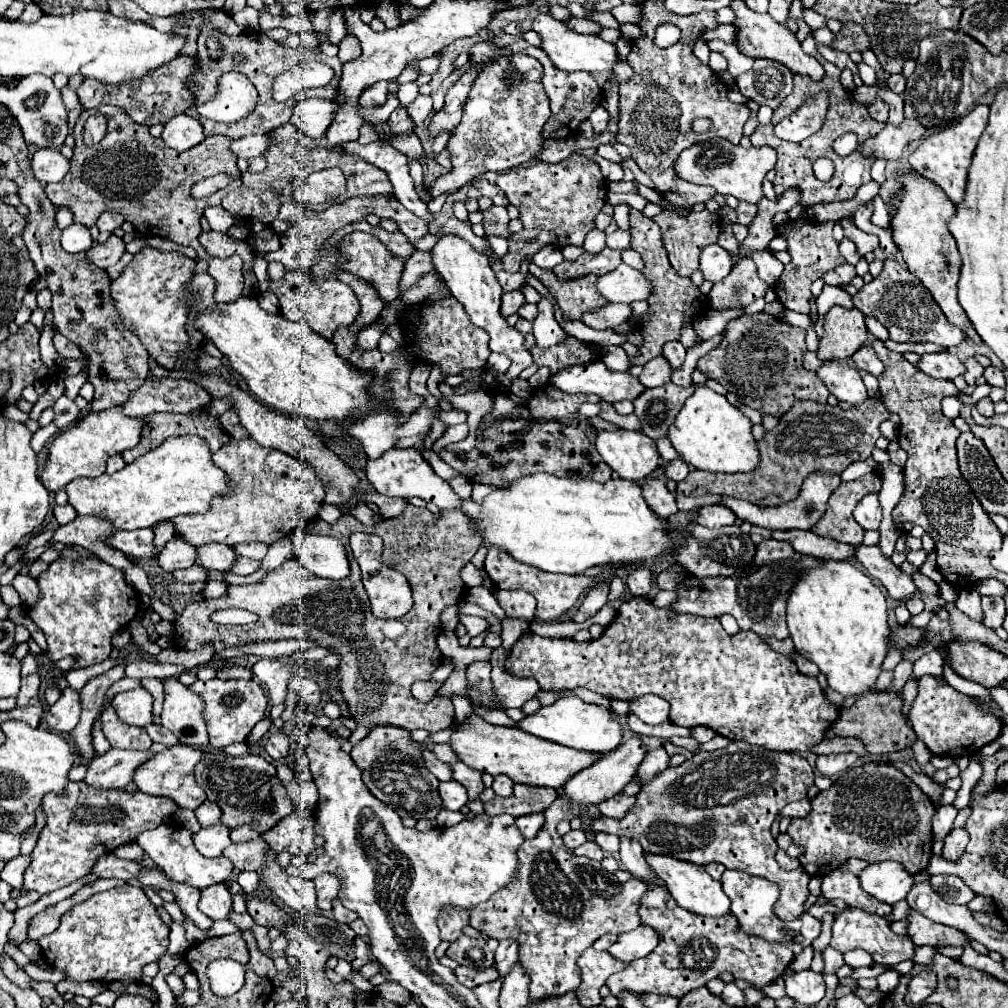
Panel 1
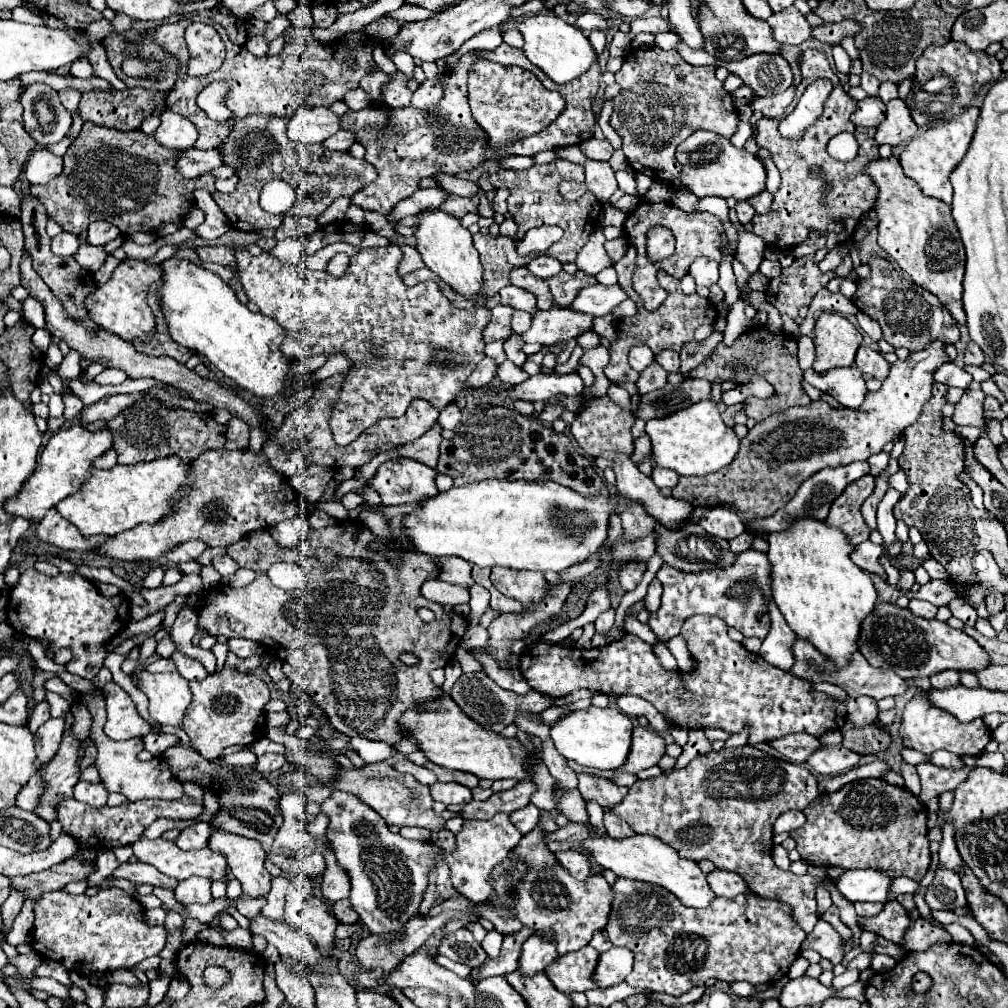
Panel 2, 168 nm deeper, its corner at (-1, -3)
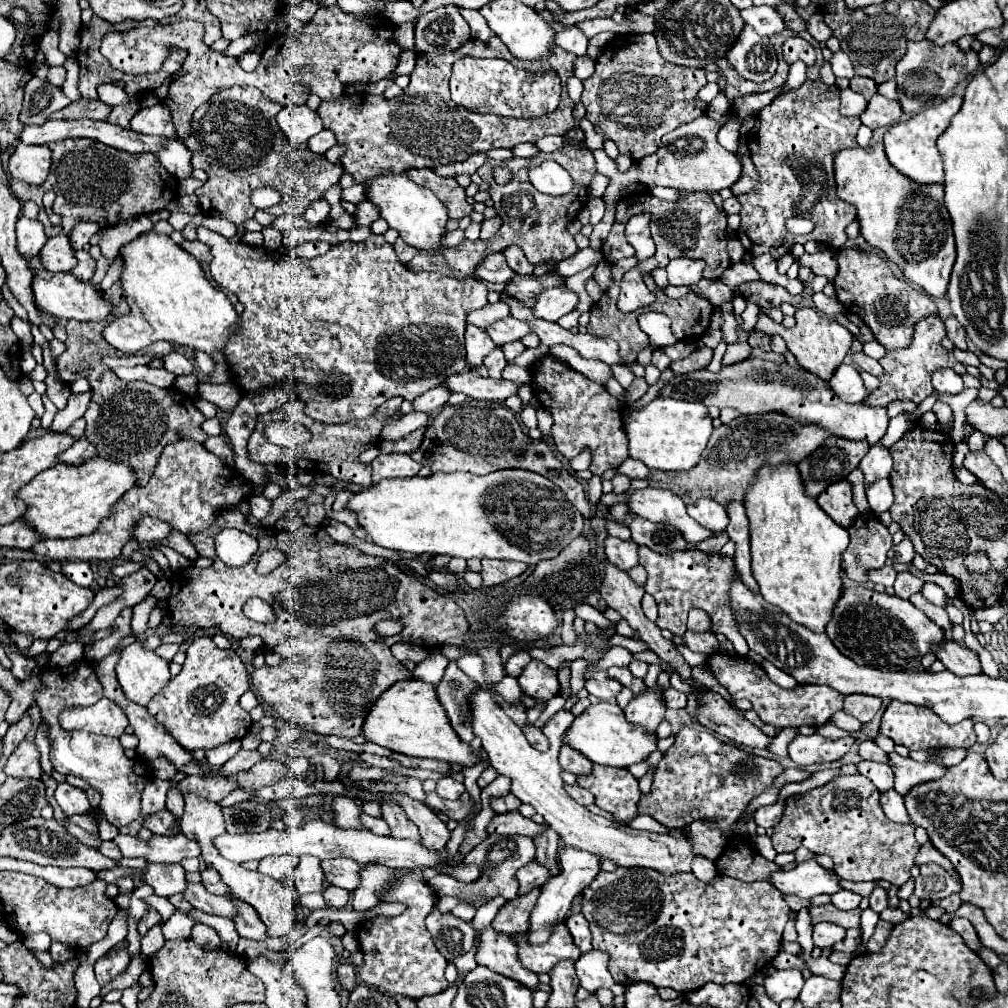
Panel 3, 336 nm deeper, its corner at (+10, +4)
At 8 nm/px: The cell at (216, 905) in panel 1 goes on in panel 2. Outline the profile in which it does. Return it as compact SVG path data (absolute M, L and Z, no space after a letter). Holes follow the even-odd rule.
M190 878L178 882L178 888L174 888L174 892L182 904L210 904L214 900L210 886L212 886L210 880Z

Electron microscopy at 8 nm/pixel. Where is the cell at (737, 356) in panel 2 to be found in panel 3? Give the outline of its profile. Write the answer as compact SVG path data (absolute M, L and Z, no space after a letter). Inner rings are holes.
M701 347L701 349L697 349L697 351L693 351L689 357L679 359L679 361L673 361L673 363L671 363L671 369L673 369L675 375L699 371L699 369L703 369L703 367L709 365L711 357L713 357L713 351L707 349L707 347Z

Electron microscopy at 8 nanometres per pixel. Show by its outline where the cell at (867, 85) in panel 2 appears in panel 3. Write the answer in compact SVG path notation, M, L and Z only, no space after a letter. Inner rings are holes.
M839 51L839 53L835 53L835 55L831 57L831 69L833 69L833 73L835 73L837 77L847 77L847 79L851 79L851 77L855 75L855 71L851 69L849 57L847 57L843 51Z

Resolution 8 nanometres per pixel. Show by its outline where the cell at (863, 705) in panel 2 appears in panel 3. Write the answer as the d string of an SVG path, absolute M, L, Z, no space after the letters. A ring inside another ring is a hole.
M839 711L835 717L831 717L831 721L833 721L839 729L849 731L849 733L855 733L855 731L861 729L861 723L855 721L855 717L847 717L847 713L843 713L843 711Z

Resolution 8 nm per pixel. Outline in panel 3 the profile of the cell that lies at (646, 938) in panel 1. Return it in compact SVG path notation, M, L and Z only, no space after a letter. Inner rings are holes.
M593 949L591 953L581 955L575 961L575 971L577 971L579 985L587 991L597 991L599 987L607 987L615 995L623 995L625 991L625 987L615 983L607 971L607 953L599 953Z

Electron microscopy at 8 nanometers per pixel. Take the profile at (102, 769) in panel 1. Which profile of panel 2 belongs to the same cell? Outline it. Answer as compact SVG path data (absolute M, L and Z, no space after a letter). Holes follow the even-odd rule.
M80 780L80 784L74 786L74 798L76 798L76 800L82 800L82 802L86 802L86 804L90 804L90 806L100 808L100 806L104 806L106 800L108 800L108 790L106 790L106 786L104 786L102 782L92 784L92 782Z

